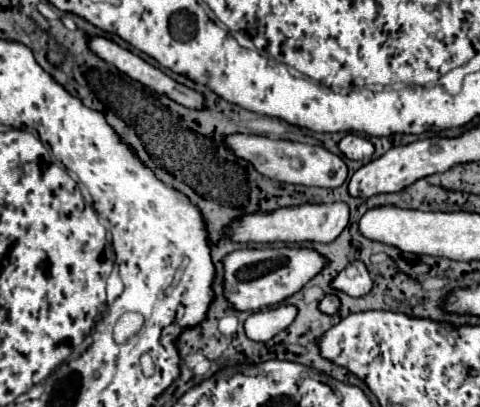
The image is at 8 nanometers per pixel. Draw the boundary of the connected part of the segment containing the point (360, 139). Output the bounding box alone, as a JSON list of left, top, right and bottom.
[340,134,374,160]

